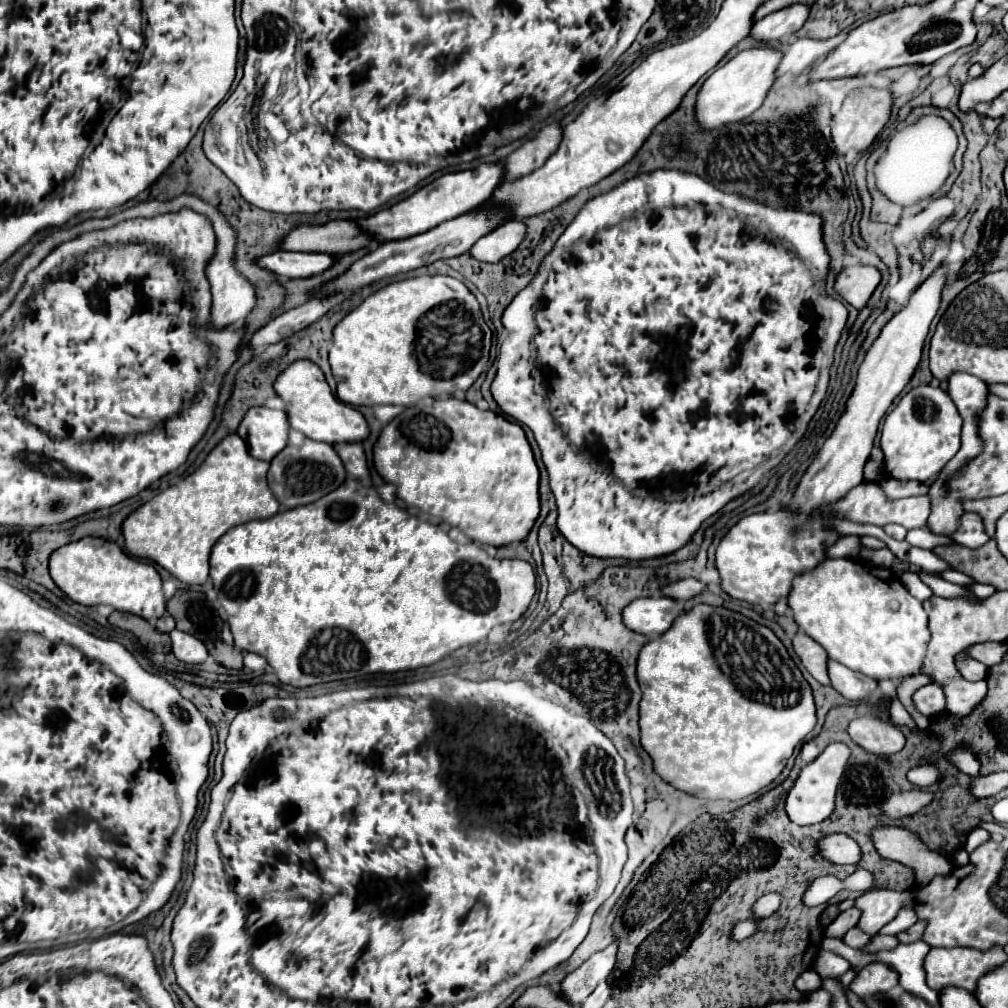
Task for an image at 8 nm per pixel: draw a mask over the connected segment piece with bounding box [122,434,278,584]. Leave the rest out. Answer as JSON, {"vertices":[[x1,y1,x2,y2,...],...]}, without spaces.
{"vertices":[[228,434,188,478,168,486,128,514,122,522,126,550,156,562,184,584,204,584,210,550,222,534,242,522,270,518,278,512,278,500,268,488,266,472,268,462,252,458,246,442,238,434]]}

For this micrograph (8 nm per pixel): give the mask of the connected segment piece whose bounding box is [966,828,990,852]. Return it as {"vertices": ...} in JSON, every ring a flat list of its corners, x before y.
{"vertices":[[976,828,976,830,972,830,972,832,968,834,966,850,968,850,968,852,972,852,972,850,974,850,978,844,984,844,988,838,990,838,990,834,988,834,986,830,982,830,982,828]]}

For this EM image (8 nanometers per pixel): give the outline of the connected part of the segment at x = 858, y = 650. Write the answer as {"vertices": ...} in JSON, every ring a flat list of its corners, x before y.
{"vertices":[[826,558,818,568,794,576,788,606,794,612,794,620,802,632,816,640,830,658,862,672,874,680,902,680,914,676,922,666,922,658,930,640,928,616,922,602,914,598,900,582,898,574,888,568,868,566,862,560,830,560]]}

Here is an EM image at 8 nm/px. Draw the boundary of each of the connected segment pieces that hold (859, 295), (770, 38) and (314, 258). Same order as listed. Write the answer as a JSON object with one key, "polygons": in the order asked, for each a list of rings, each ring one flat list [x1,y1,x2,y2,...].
{"polygons":[[[848,264,842,268,842,272,836,276,834,290,850,302,854,308,862,308,868,298,872,296,874,288,880,282,880,272,874,266,864,264]],[[794,4,790,8,776,10,752,26,750,38,754,38,756,42,774,42,788,34,794,34,806,22,808,10,810,6,804,4]],[[272,252,270,256,262,256,262,268,270,268,270,272,274,272,278,278,308,278,312,274,318,274,322,270,326,270,328,266,332,266,334,258,328,254,306,254,306,252]]]}

